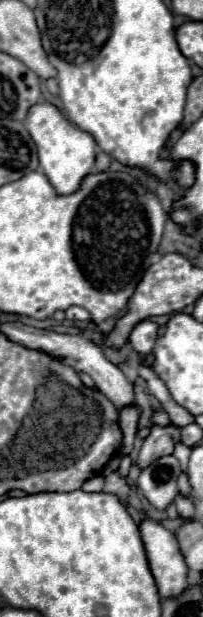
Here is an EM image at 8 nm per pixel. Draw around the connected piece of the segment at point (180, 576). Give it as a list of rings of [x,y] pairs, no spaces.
[[[145,518],[139,530],[161,598],[177,596],[187,588],[187,566],[175,534],[153,518]]]

